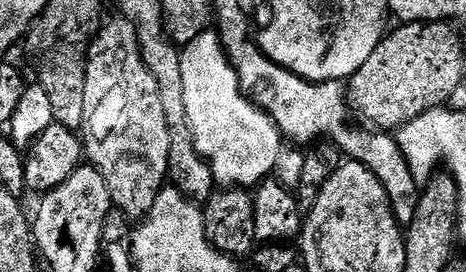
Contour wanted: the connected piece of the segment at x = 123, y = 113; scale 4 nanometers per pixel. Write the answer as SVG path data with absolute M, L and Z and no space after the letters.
M115 16L112 22L104 21L99 33L91 39L85 68L85 116L81 137L86 161L101 172L111 193L112 207L131 220L146 218L153 208L153 200L157 200L169 178L171 137L165 104L161 102L161 88L141 56L139 32L130 18Z

